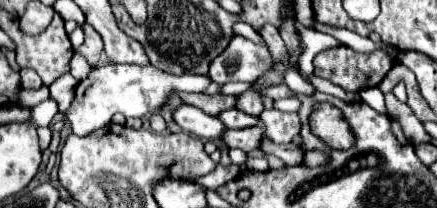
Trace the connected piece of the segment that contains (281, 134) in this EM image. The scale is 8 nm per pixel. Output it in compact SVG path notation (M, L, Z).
M277 109L264 110L260 116L266 125L265 134L277 144L289 144L295 134L299 134L299 116L295 112L283 112Z

